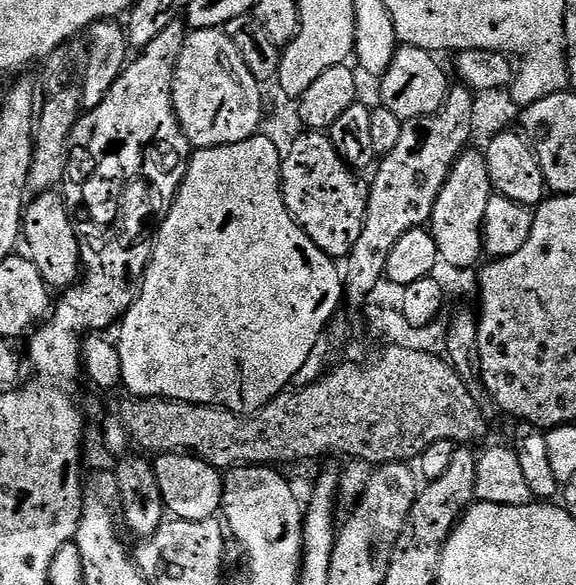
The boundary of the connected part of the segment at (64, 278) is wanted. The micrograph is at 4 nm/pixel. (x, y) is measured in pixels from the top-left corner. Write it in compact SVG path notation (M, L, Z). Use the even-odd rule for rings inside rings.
M36 197L27 204L24 212L23 242L28 242L27 258L42 273L44 282L49 288L68 289L81 278L82 264L80 261L80 242L76 236L76 225L72 221L71 210L60 199L46 199L50 197Z

